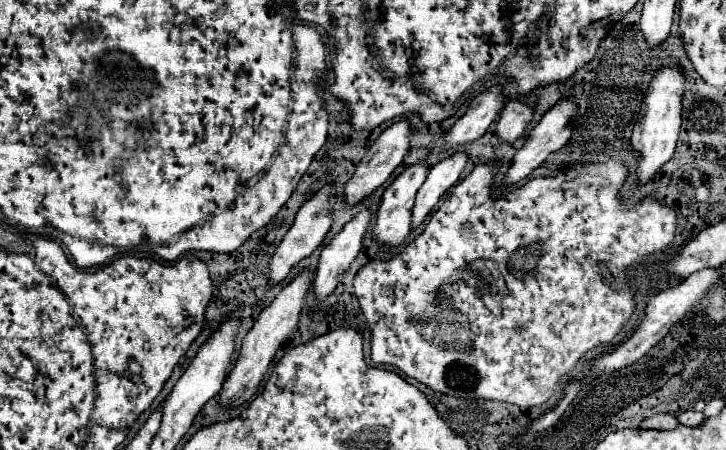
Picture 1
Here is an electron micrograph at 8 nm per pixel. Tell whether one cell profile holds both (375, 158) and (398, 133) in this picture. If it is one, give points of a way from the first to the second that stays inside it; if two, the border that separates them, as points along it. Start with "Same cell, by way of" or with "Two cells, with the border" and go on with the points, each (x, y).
Same cell, by way of (389, 148)

